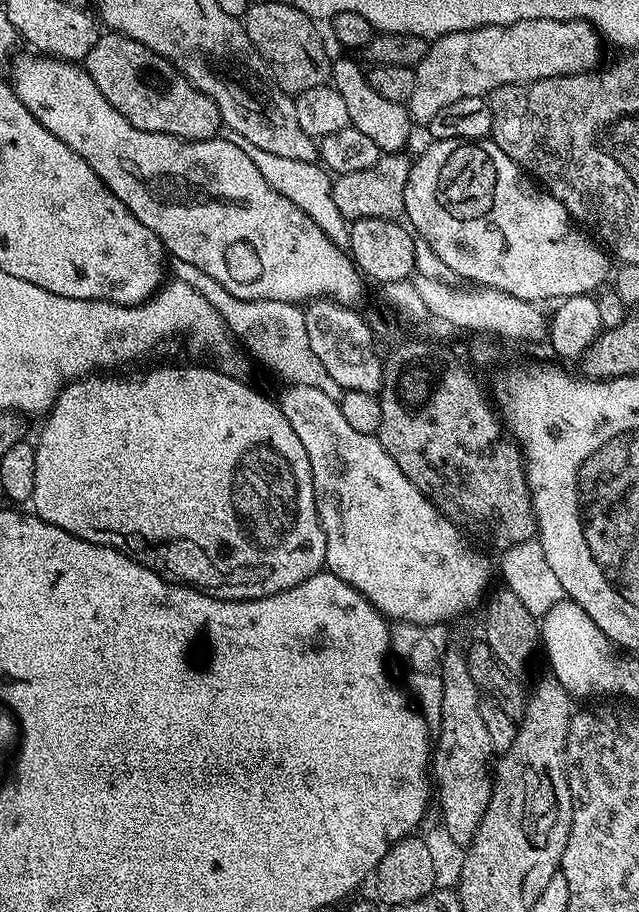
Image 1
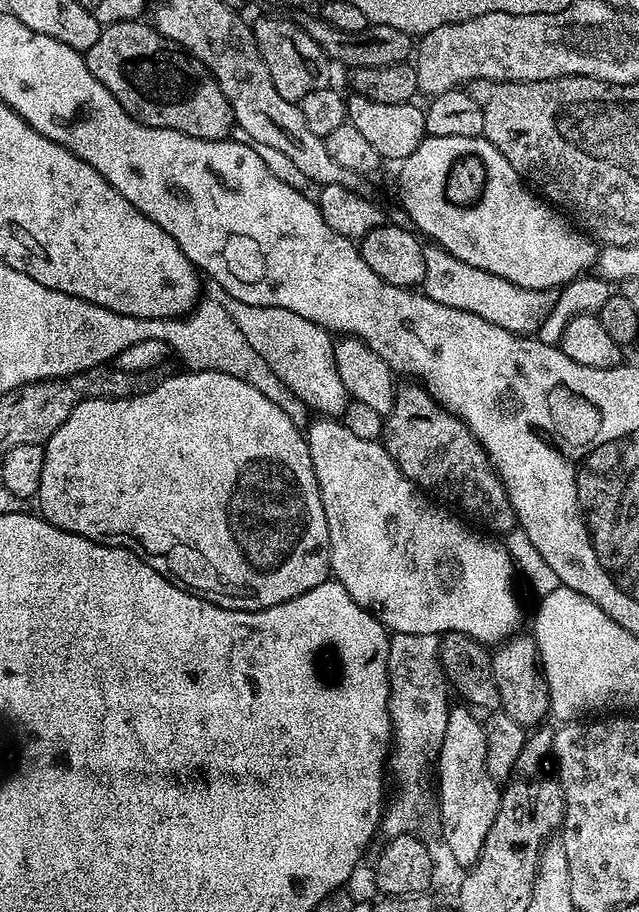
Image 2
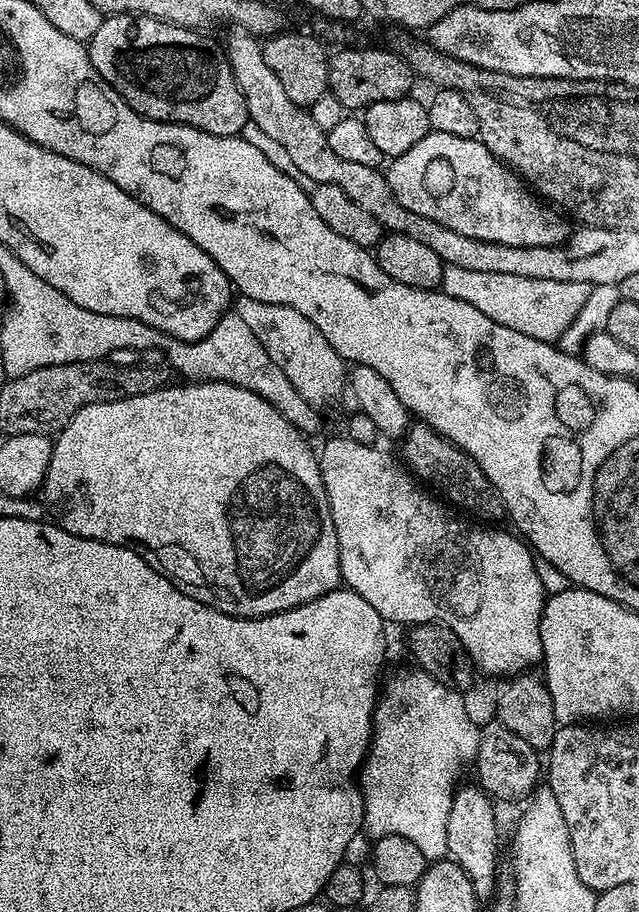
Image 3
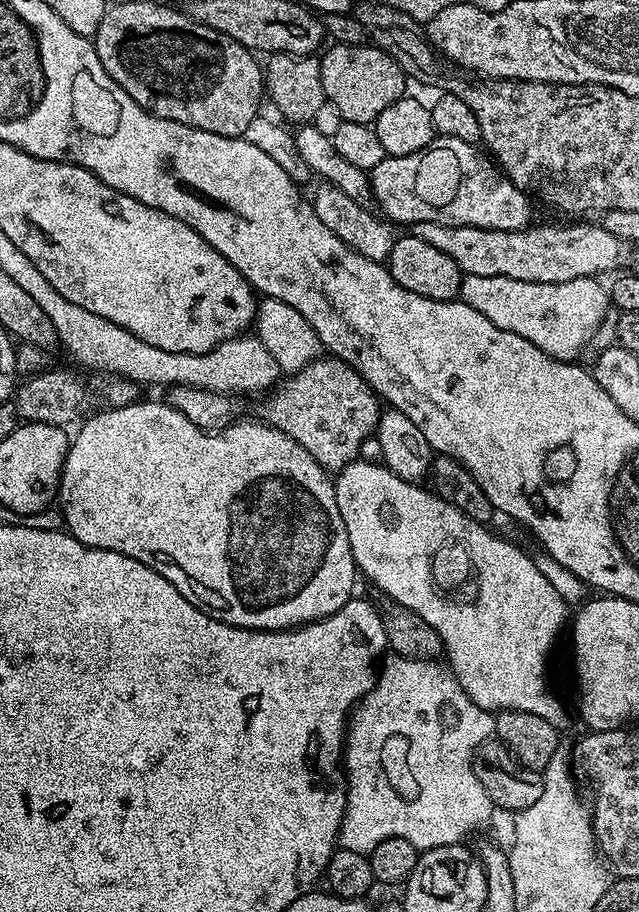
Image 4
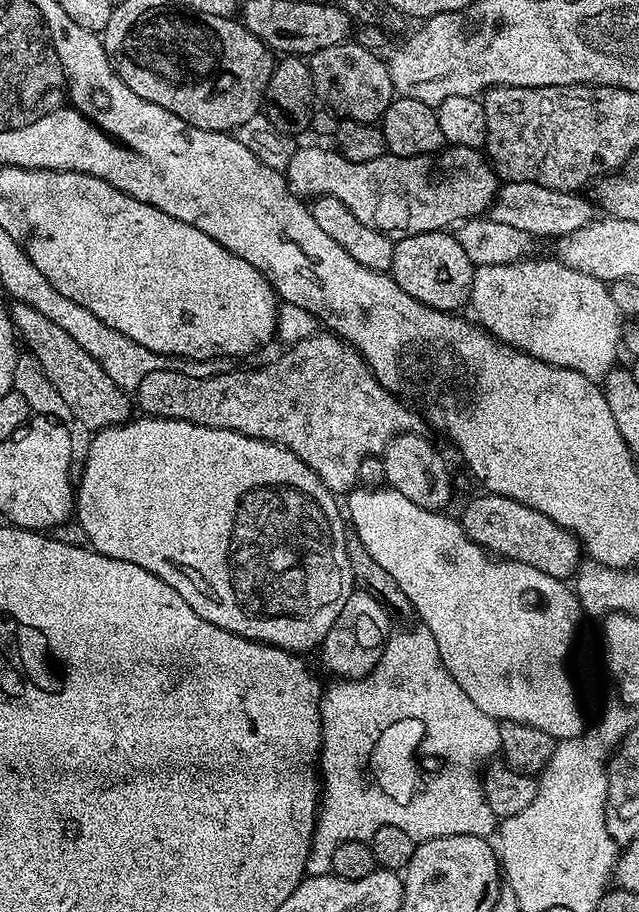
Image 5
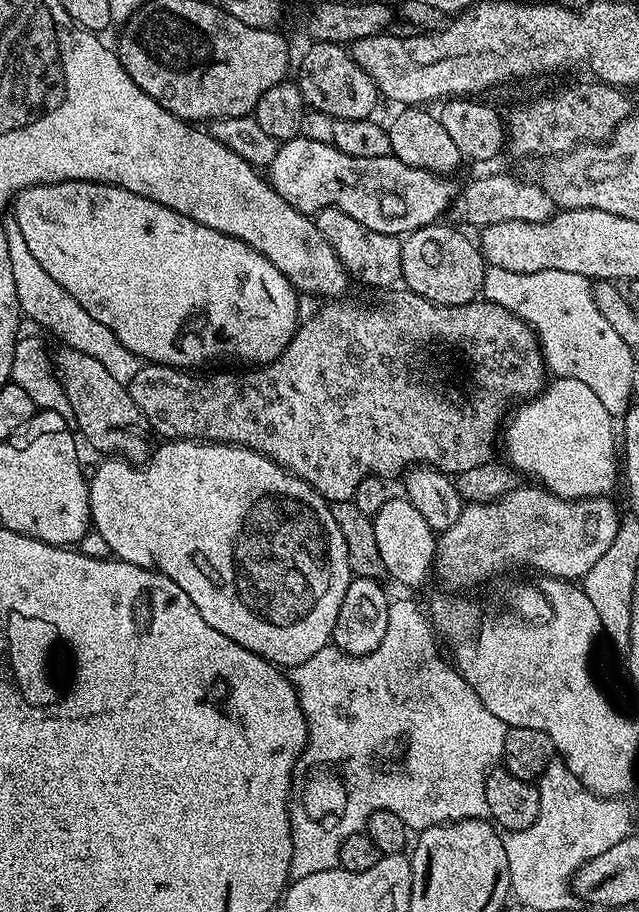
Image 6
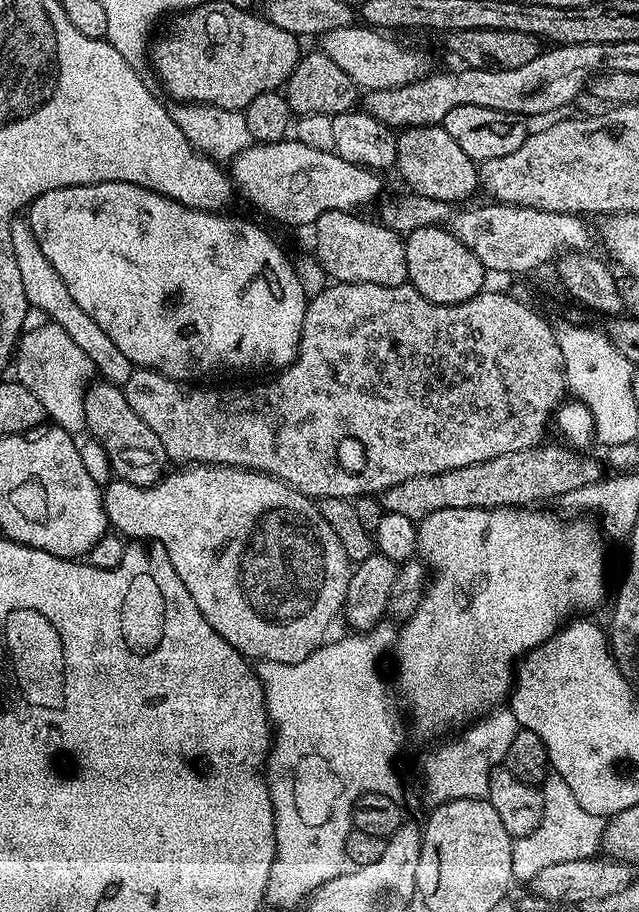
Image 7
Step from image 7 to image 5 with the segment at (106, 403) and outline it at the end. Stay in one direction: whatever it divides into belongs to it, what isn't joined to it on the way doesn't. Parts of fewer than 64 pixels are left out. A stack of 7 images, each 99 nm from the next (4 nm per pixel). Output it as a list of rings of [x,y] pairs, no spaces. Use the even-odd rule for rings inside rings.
[[[13,303],[10,311],[12,326],[23,347],[42,364],[48,383],[66,402],[73,421],[85,424],[91,430],[99,430],[126,424],[133,419],[134,404],[129,393],[119,388],[114,378],[110,378],[110,374],[106,374],[106,370],[102,370],[102,366],[98,366],[98,362],[94,362],[94,358],[90,358],[90,354],[86,354],[86,350],[82,350],[66,330],[62,330],[62,326],[58,326],[58,322],[50,322],[46,314],[34,310],[34,306],[29,304]]]

